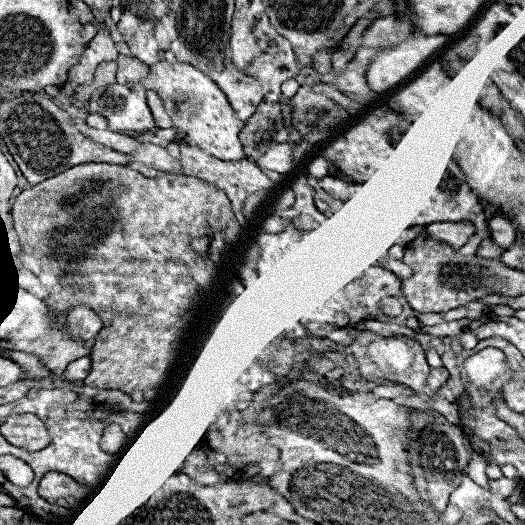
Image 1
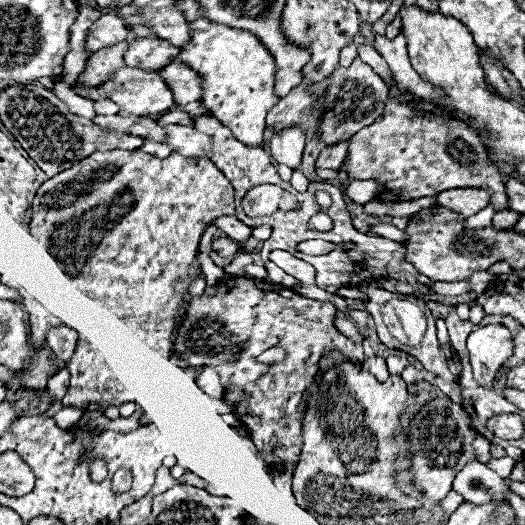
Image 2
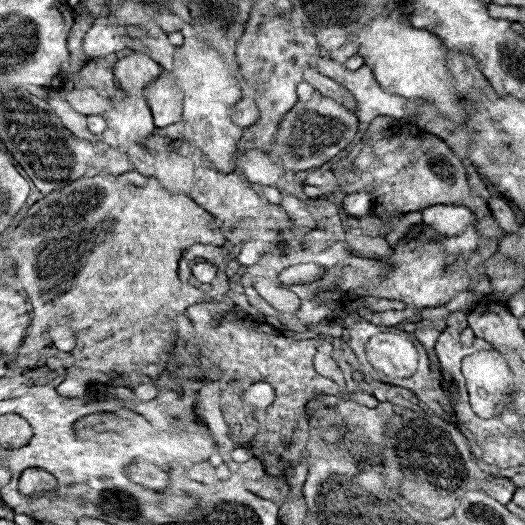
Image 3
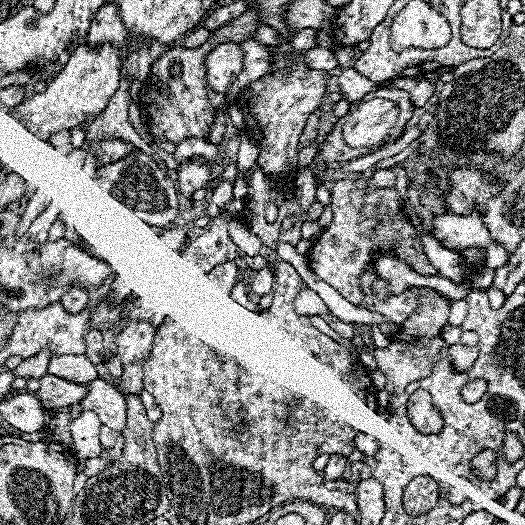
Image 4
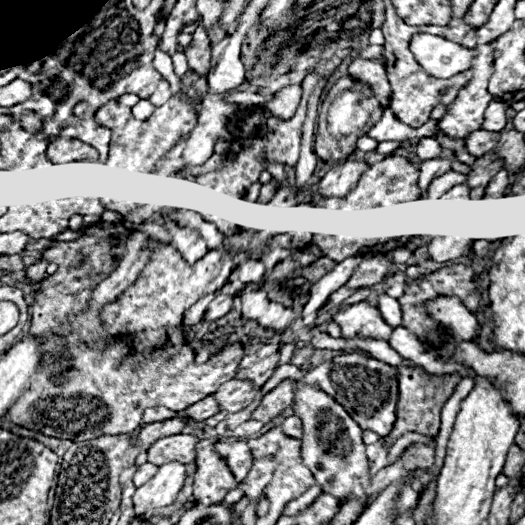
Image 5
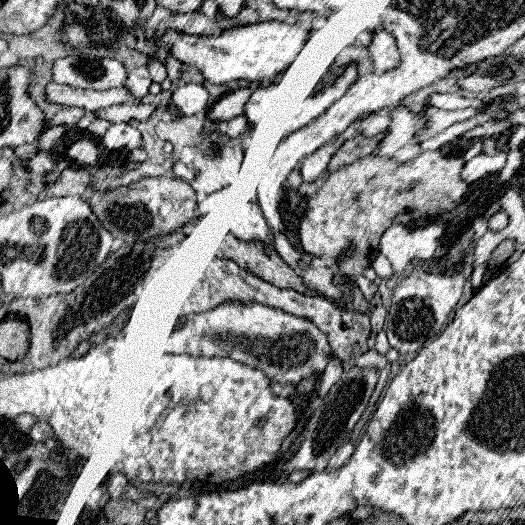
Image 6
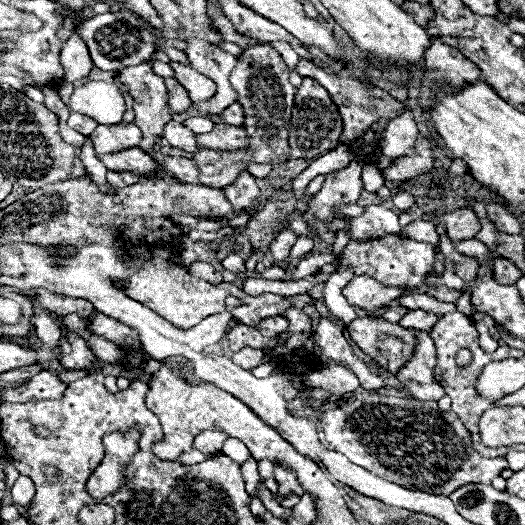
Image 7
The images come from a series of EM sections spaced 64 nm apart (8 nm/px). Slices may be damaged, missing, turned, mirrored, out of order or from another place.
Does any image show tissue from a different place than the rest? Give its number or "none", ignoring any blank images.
6

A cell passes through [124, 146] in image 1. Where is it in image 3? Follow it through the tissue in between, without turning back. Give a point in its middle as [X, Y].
[141, 161]

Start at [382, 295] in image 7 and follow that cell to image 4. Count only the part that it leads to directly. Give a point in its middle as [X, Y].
[308, 153]

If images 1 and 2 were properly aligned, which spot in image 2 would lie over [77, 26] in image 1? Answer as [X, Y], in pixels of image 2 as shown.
[73, 15]

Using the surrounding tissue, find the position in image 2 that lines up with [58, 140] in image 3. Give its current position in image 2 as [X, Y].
[61, 125]

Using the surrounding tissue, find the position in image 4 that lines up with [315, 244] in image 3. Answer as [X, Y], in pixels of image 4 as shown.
[245, 191]

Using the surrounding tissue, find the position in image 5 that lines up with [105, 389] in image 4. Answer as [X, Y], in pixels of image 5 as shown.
[195, 442]

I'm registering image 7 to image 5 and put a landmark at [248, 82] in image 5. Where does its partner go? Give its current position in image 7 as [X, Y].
[314, 412]

